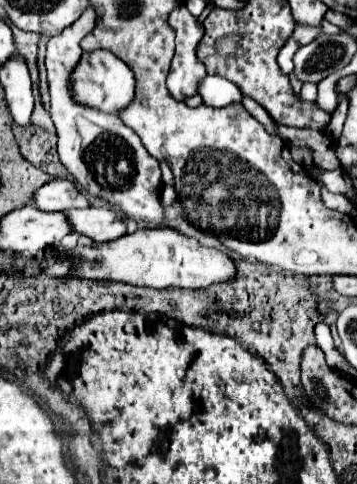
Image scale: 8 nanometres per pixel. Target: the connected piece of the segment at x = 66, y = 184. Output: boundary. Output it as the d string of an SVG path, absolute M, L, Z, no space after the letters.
M55 179L43 185L35 197L35 207L47 211L69 211L69 209L85 209L91 207L89 199L77 191L77 187L67 179Z

